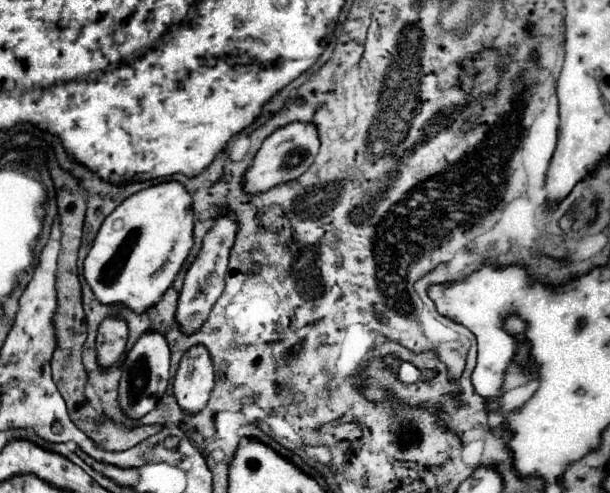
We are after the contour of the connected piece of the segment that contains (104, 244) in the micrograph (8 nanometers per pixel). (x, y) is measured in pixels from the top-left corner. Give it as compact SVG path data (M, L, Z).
M161 182L123 200L101 224L85 258L83 274L103 304L125 304L143 312L173 284L193 248L191 196L181 182Z

